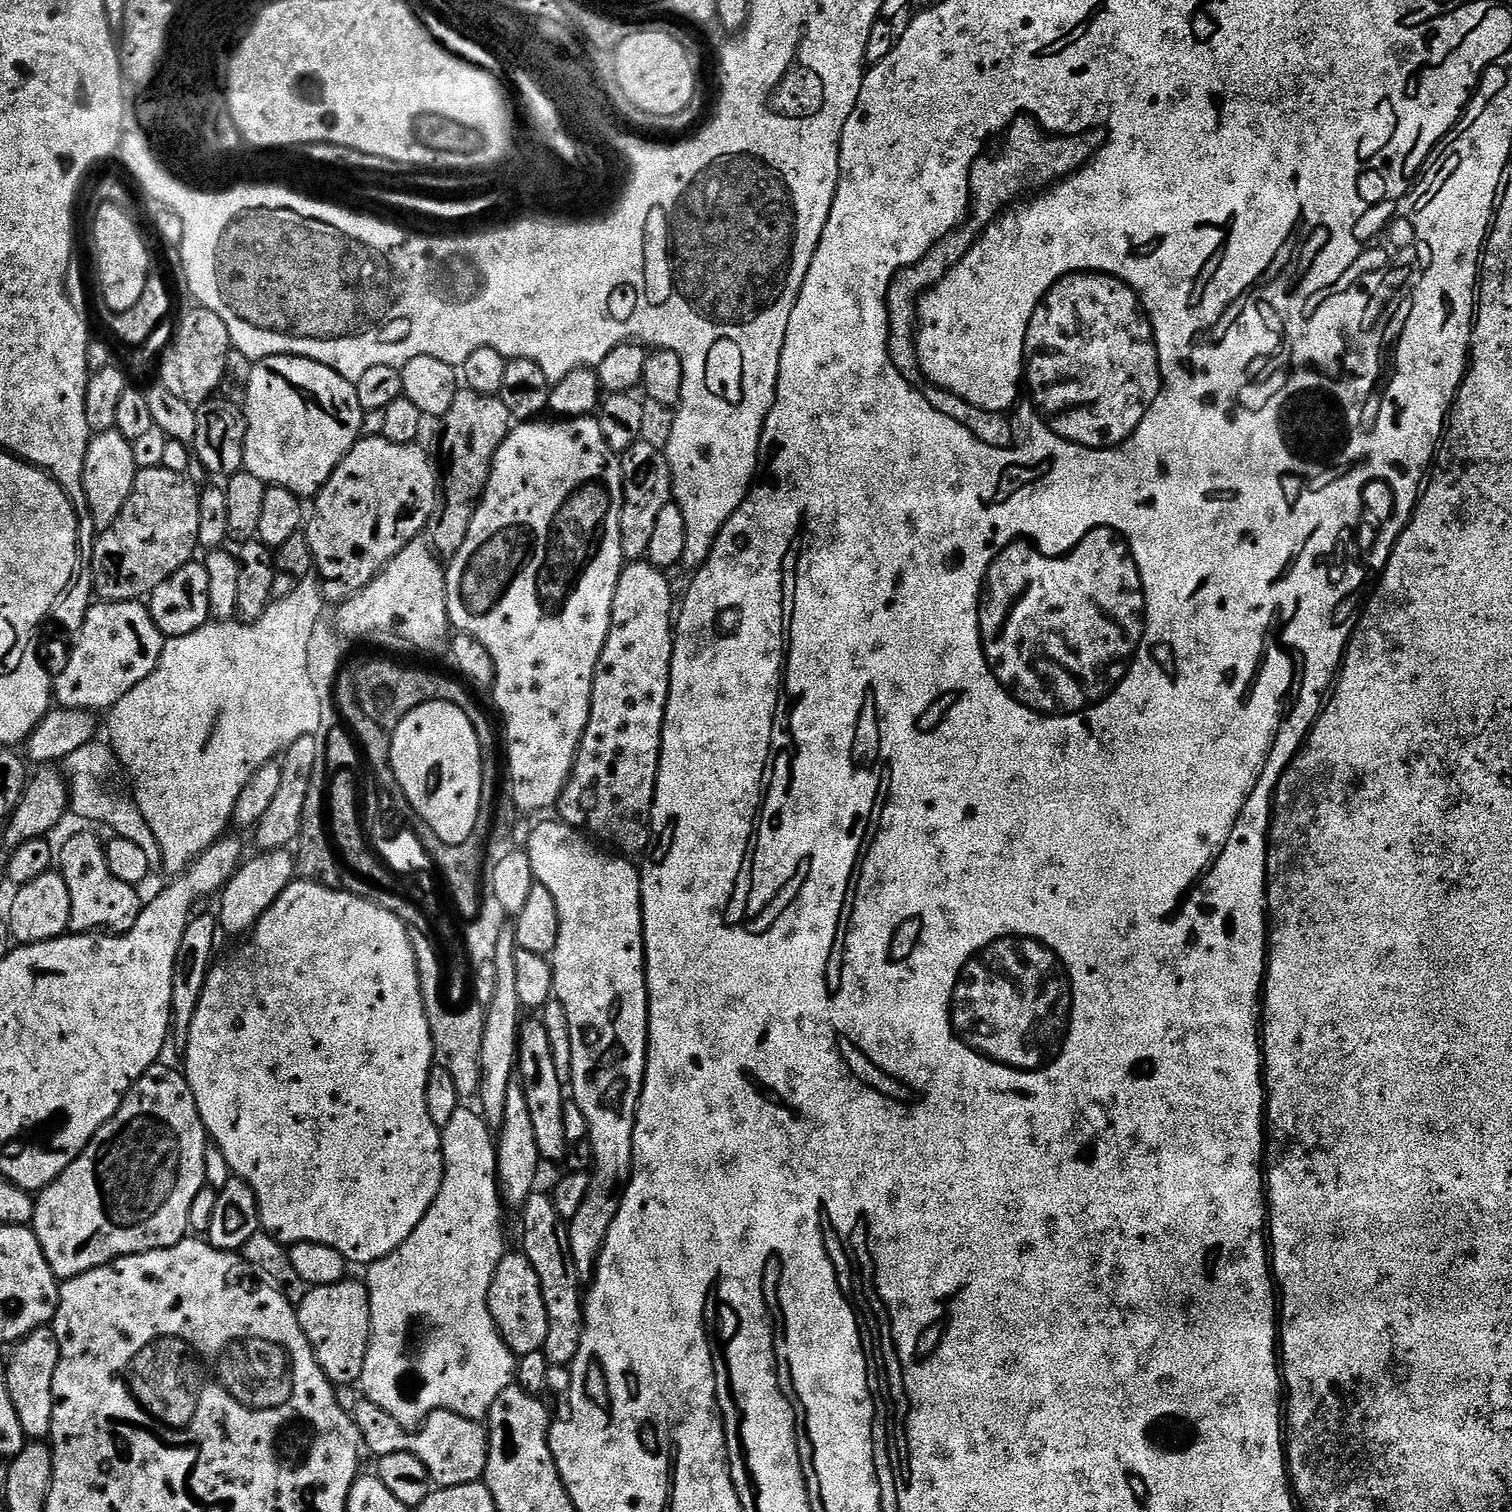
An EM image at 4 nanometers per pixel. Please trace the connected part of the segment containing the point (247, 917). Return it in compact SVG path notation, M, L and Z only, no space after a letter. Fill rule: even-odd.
M279 848L273 852L257 851L256 857L245 859L232 879L224 885L218 911L218 924L228 932L251 933L256 924L274 906L274 902L297 879L296 857L291 851Z

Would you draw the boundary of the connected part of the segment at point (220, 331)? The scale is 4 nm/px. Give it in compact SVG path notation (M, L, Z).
M192 306L192 309L180 320L180 325L175 325L172 341L166 346L166 350L160 356L160 366L158 369L158 380L164 385L166 390L170 390L175 397L193 406L199 406L205 400L213 399L220 391L220 383L226 374L226 358L234 351L230 330L226 330L226 322L218 318L210 310L199 306Z

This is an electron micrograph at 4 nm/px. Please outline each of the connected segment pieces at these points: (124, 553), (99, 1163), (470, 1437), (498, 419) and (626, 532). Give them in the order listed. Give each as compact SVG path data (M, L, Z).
M165 468L137 471L126 506L107 530L97 535L92 549L92 583L101 601L143 601L170 574L186 566L198 552L200 494L187 476Z
M157 1062L138 1078L138 1082L124 1096L122 1106L108 1121L94 1134L94 1138L82 1149L79 1158L70 1162L66 1170L52 1184L41 1188L35 1197L36 1212L32 1215L31 1229L36 1233L38 1242L42 1246L42 1254L46 1254L46 1262L55 1274L57 1281L63 1282L74 1278L78 1274L86 1274L103 1264L117 1260L119 1256L137 1256L143 1252L153 1252L174 1246L178 1241L189 1235L190 1206L194 1206L194 1198L206 1187L204 1171L206 1170L206 1150L210 1145L210 1137L202 1118L198 1114L198 1106L194 1102L194 1094L188 1085L188 1078L179 1067L171 1068L165 1062Z
M438 1410L431 1412L411 1436L412 1441L406 1444L407 1451L413 1452L418 1462L426 1466L436 1488L483 1481L488 1461L488 1429L481 1421L471 1420L446 1410Z
M460 390L457 391L450 410L446 410L441 424L444 425L440 428L440 464L438 460L440 493L436 509L428 519L426 539L437 556L451 558L458 554L458 550L462 550L462 542L466 542L470 522L484 497L492 459L498 446L502 446L502 442L508 437L514 421L499 395L487 396Z
M637 442L623 453L624 466L624 505L620 519L622 534L622 550L625 561L640 562L650 550L650 537L654 535L654 525L658 522L658 514L667 504L673 503L672 471L668 465L668 457L663 451L643 442Z

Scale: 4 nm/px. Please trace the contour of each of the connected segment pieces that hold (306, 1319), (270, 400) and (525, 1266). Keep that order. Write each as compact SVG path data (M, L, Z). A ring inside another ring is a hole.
M345 1278L330 1286L309 1287L306 1298L296 1308L296 1317L326 1378L334 1386L355 1385L366 1362L368 1339L372 1337L367 1283Z
M271 356L265 360L255 361L252 365L250 386L242 405L242 411L246 422L243 471L254 474L254 478L261 480L265 486L276 485L285 488L288 491L292 491L299 498L315 497L316 493L324 487L325 482L330 478L330 474L334 474L334 470L342 462L342 458L355 446L357 440L361 439L362 422L365 414L363 406L358 402L356 385L353 381L342 378L342 374L330 370L330 366L322 366L310 358L302 358L301 356Z
M509 1251L502 1258L492 1279L488 1305L500 1337L517 1358L543 1349L548 1333L548 1315L542 1298L542 1286L538 1282L538 1274L534 1274L534 1266L530 1266L523 1251Z

